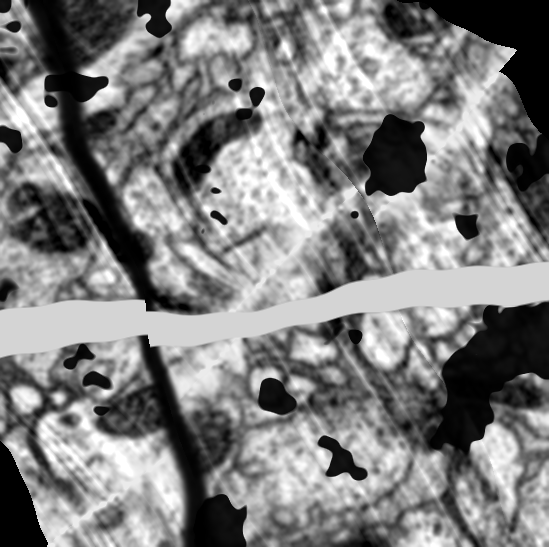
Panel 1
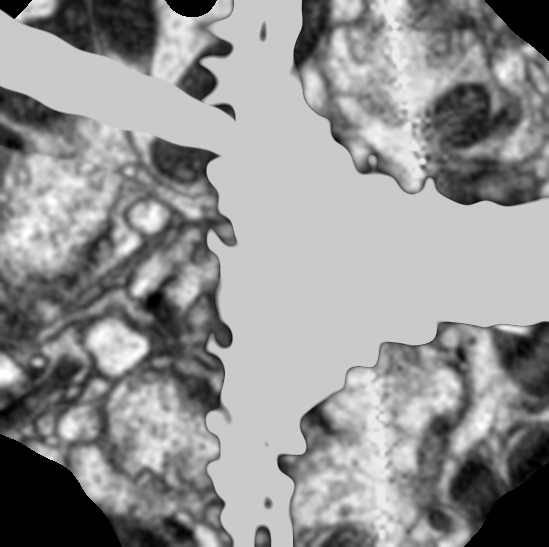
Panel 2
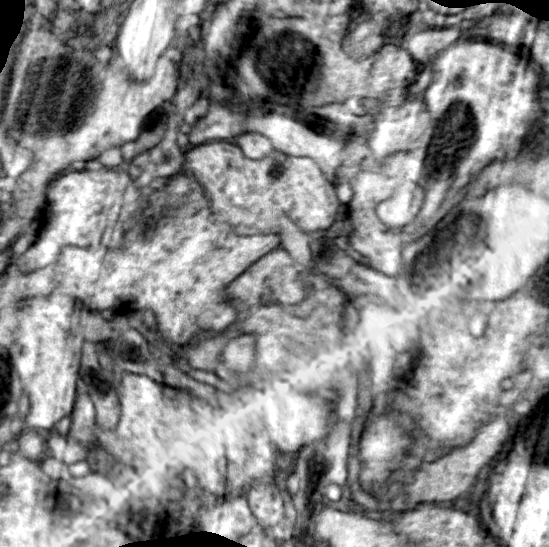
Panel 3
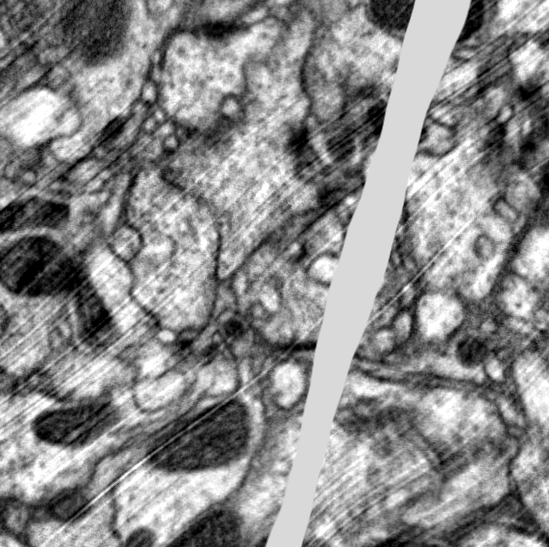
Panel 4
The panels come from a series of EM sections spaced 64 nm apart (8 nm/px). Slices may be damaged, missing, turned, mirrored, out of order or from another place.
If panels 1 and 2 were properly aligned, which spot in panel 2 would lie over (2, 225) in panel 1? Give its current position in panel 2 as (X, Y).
(502, 80)

